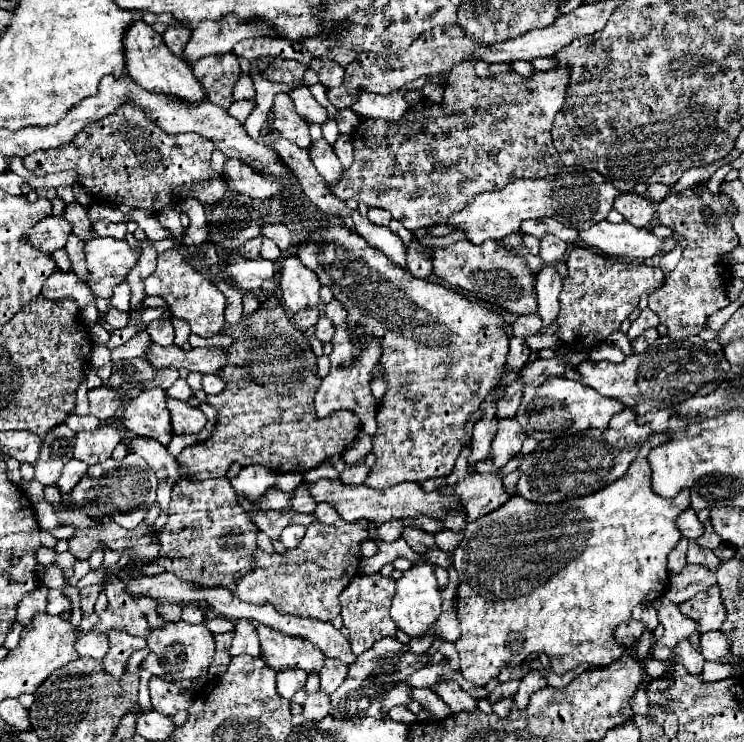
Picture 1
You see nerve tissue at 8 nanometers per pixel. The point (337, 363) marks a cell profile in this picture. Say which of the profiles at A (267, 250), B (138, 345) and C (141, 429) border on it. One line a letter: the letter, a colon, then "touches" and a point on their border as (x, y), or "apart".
A: apart
B: apart
C: apart

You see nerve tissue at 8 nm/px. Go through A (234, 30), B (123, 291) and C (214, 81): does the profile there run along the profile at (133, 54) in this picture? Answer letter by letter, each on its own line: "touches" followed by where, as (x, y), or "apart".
A: touches (185, 61)
B: apart
C: touches (198, 81)

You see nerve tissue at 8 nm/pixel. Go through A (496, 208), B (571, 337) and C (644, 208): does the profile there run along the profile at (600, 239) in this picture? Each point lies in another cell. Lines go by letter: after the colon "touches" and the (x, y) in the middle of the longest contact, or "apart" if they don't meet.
A: touches (592, 224)
B: touches (607, 255)
C: touches (636, 225)

